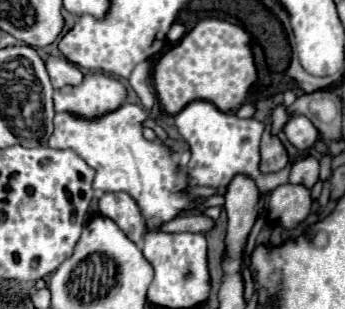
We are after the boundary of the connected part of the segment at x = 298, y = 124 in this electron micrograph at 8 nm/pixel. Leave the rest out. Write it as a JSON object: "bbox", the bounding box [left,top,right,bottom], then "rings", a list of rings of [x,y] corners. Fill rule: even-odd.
{"bbox":[283,115,317,149],"rings":[[[295,115],[291,117],[285,127],[283,127],[283,133],[287,137],[287,141],[295,147],[295,149],[311,149],[315,139],[317,139],[317,129],[315,125],[303,117],[303,115]]]}

